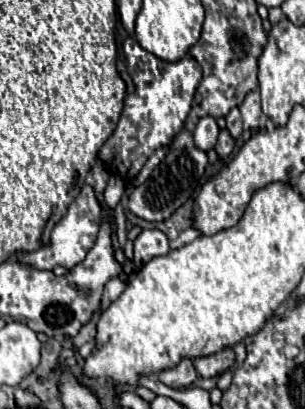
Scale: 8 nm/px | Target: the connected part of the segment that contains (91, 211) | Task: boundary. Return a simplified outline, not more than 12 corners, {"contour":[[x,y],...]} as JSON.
{"contour":[[85,184],[55,224],[51,242],[19,262],[53,270],[77,266],[95,244],[101,206]]}

